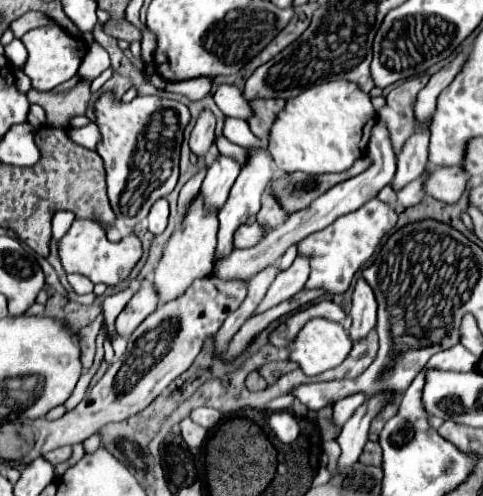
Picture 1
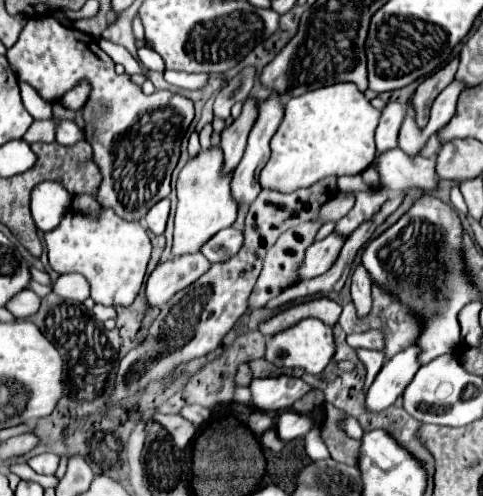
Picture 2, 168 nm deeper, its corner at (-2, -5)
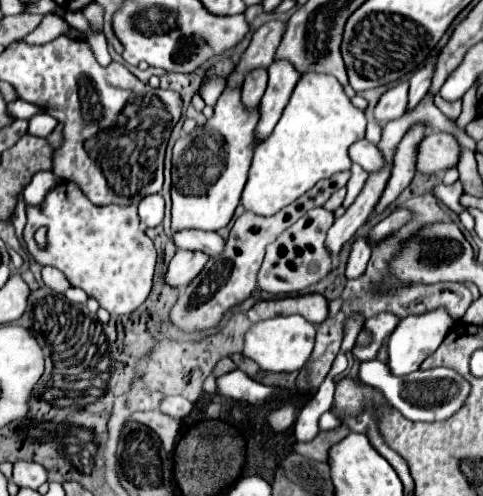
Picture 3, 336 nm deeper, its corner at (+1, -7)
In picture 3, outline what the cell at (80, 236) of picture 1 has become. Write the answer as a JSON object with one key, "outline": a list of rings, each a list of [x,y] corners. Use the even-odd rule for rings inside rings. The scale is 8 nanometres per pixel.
{"outline":[[[60,182],[40,206],[26,206],[28,222],[24,228],[24,240],[28,246],[28,252],[36,258],[42,266],[54,266],[66,274],[66,278],[72,282],[72,286],[82,288],[90,298],[98,300],[104,310],[110,314],[130,314],[134,312],[150,294],[152,288],[152,274],[156,264],[156,250],[152,240],[144,234],[140,228],[140,220],[136,214],[136,208],[124,208],[124,206],[94,206],[82,190],[72,182]],[[40,226],[48,228],[46,246],[40,248],[34,240],[34,234]]]}

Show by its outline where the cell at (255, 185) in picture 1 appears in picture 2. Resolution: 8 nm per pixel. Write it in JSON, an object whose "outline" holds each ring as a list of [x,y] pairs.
{"outline":[[[277,94],[265,98],[259,106],[259,118],[249,132],[247,150],[235,168],[235,176],[231,182],[233,198],[239,204],[251,204],[259,194],[259,172],[265,166],[271,150],[269,140],[277,132],[283,118],[283,100]]]}

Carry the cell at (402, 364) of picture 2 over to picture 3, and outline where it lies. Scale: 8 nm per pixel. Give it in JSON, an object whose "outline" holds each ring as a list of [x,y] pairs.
{"outline":[[[432,310],[432,312],[422,314],[422,316],[404,318],[404,322],[400,322],[396,326],[396,330],[392,332],[392,336],[388,340],[388,362],[386,362],[386,366],[390,368],[390,372],[394,376],[404,376],[404,374],[418,370],[420,364],[432,352],[436,352],[436,348],[442,344],[442,340],[446,338],[446,334],[450,332],[452,326],[454,326],[454,320],[444,310]]]}

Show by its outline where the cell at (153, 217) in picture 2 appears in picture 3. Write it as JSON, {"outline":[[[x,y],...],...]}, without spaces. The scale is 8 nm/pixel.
{"outline":[[[160,194],[156,196],[146,196],[140,204],[138,204],[138,216],[140,222],[146,228],[156,228],[162,224],[164,220],[164,198]]]}

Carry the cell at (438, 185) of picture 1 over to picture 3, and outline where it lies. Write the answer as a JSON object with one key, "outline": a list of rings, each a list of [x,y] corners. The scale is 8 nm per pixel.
{"outline":[[[358,140],[356,144],[352,144],[352,162],[360,164],[368,174],[372,172],[380,172],[382,168],[386,168],[386,158],[380,152],[380,148],[376,148],[372,142],[368,140]]]}

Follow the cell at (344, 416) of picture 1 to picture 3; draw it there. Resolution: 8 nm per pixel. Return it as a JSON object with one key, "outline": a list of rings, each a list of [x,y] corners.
{"outline":[[[358,238],[352,244],[352,252],[350,252],[348,266],[346,266],[346,278],[348,280],[360,278],[364,274],[364,270],[366,270],[368,258],[370,258],[370,244],[368,244],[366,238]]]}

